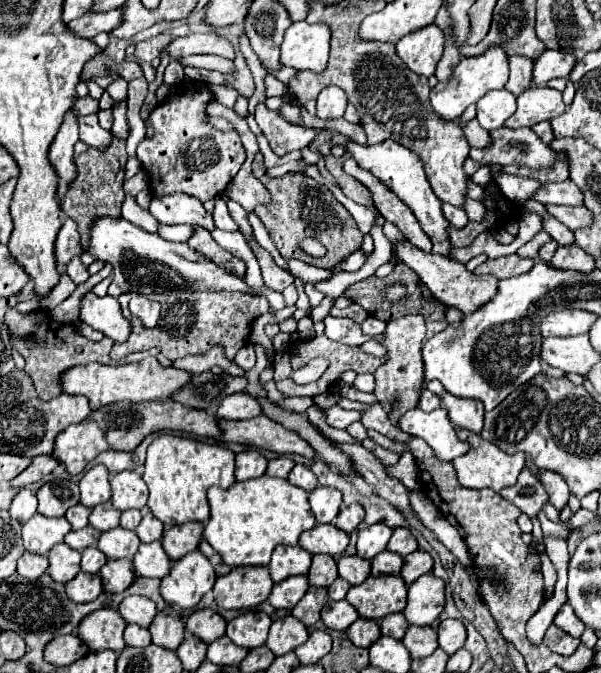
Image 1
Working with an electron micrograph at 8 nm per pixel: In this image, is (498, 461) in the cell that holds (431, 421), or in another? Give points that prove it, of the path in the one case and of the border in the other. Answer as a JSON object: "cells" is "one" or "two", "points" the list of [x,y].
{"cells":"two","points":[[450,462],[469,451],[469,443],[463,442],[457,436],[456,427]]}

